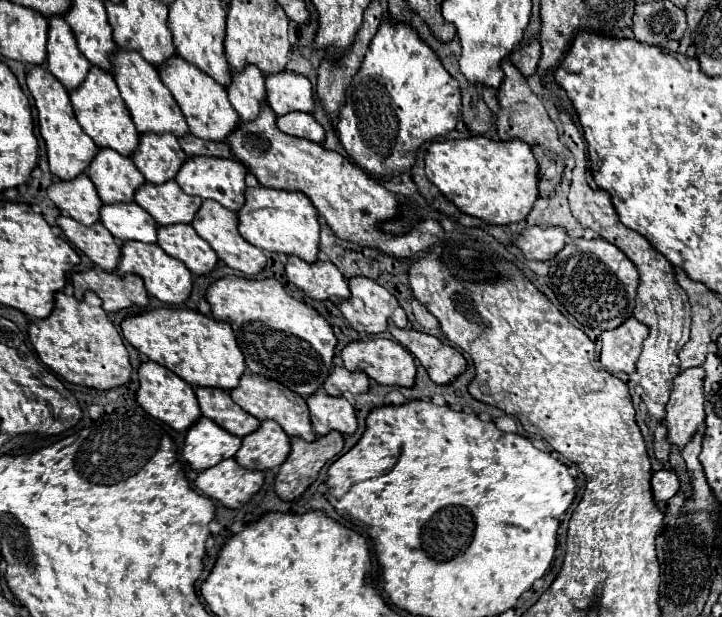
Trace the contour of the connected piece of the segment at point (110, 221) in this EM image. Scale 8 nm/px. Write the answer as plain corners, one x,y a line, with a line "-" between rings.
106,203
102,205
100,221
120,241
136,239
142,243
156,243
158,223
136,203

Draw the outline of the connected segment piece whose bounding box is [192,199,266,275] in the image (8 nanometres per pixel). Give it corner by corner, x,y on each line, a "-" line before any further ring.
204,199
202,201
202,207
198,209
198,215
194,217
194,223
192,227
196,229
196,233
210,243
210,247
216,251
216,255
232,269
244,273
244,275
254,275
258,273
264,265
266,265
266,255
254,247
252,243
246,243
242,239
242,235
238,233
238,219
236,219
236,213
232,211
226,211
226,207
222,207
220,203
214,203
214,201
208,201

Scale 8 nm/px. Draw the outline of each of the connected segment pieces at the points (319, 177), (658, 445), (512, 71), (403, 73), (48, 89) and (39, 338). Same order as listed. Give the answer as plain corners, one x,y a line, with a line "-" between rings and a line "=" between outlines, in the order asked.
266,101
262,103
258,117
254,121
238,123
238,127
228,135
226,143
230,145
232,155
248,167
248,171
258,179
260,185
272,189
302,191
318,209
318,213
326,219
330,229
342,239
366,247
376,247
396,259
412,257
440,243
446,245
444,229
436,219
420,221
406,235
388,235
384,231
378,231
378,225
382,221
398,215
400,197
374,183
362,169
358,169
340,153
324,149
314,141
282,133
276,127
276,115
270,111
270,105
=
660,423
660,425
656,427
654,441
652,441
652,449
654,449
654,457
656,457
656,461
660,461
662,465
668,467
670,445
668,445
668,441
666,441
666,427
664,427
664,423
=
508,59
502,61
502,71
504,71
504,81
498,89
500,111
494,115
498,135
500,135
502,141
522,139
532,147
534,157
538,161
538,189
542,191
542,195
548,195
546,191
552,191
562,181
562,173
566,169
564,145
560,141
560,135
558,135
558,129
556,129
554,121
546,113
542,101
528,87
526,77
=
388,19
378,27
378,33
374,35
370,49
362,61
362,67
346,91
346,105
340,109
336,129
342,147
358,167
362,167
370,175
376,173
380,177
394,177
408,171
414,165
416,153
412,151
418,151
422,143
452,131
456,127
458,117
458,81
444,69
438,55
426,43
422,43
422,39
418,39
418,33
410,25
=
44,65
30,67
26,81
28,81
28,89
34,97
34,105
38,109
38,125
40,125
40,135
46,143
50,171
54,175
58,175
60,179
74,179
76,175
86,171
86,167
90,165
98,147
92,143
92,139
84,133
80,123
76,121
66,87
62,87
62,83
=
62,291
56,293
52,313
46,319
36,319
28,325
28,339
40,361
70,383
112,389
130,381
132,365
124,341
102,309
98,295
92,291
86,293
84,301

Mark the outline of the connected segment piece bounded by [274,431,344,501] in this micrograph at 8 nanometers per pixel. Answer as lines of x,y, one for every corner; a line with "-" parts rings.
330,431
330,435
322,435
310,443
298,437
290,437
290,443
290,455
280,465
274,481
276,493
286,501
292,501
306,491
318,477
318,471
342,451
344,437
338,435
338,431

